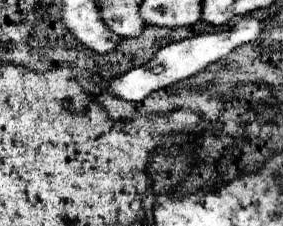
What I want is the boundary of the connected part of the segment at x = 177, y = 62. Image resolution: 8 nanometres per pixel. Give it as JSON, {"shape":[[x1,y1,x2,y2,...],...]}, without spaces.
{"shape":[[242,17,228,31,220,31,220,33,200,33,200,35,192,35,192,37,182,39,182,41,171,42,170,45,160,48,150,63,146,63,142,67,134,67,134,69,126,71,120,77,108,79,108,93,112,93,114,97,120,97,120,99,126,99,126,101,142,101,152,91,158,91,162,87,174,85,174,83,178,83,182,79,188,79,194,73,202,71,206,65,210,65,210,63,226,57,236,47,240,47,244,43,250,43,250,41,256,41,258,35,264,31,264,27,266,25,260,23,258,19]]}

